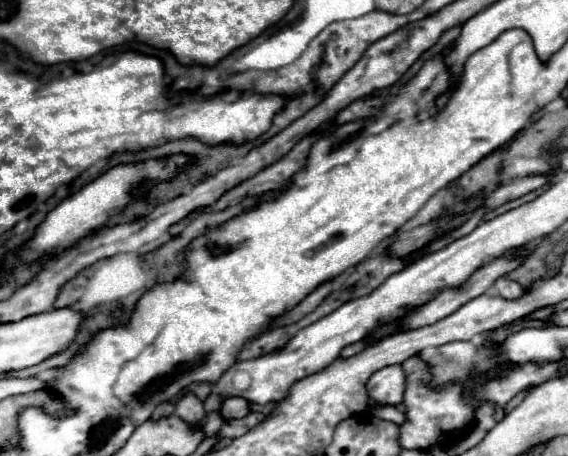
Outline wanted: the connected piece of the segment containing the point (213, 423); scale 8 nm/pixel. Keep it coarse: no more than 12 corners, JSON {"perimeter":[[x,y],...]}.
{"perimeter":[[209,412],[203,430],[207,436],[219,432],[223,418]]}

